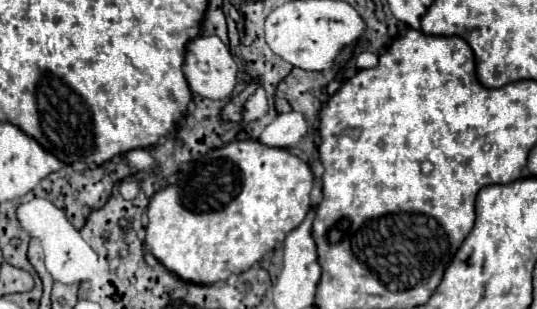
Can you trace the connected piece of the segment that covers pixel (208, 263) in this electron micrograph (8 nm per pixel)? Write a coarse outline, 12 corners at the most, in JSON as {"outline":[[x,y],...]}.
{"outline":[[235,140],[149,200],[145,250],[223,282],[309,212],[313,172]]}

